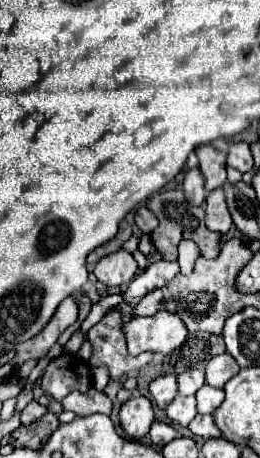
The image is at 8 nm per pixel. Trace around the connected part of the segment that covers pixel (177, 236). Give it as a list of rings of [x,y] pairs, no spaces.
[[[181,189],[163,191],[163,193],[157,193],[157,195],[149,197],[147,207],[149,207],[149,209],[157,215],[157,219],[159,219],[159,227],[151,233],[151,241],[153,241],[153,245],[157,247],[157,251],[161,253],[161,257],[163,257],[165,261],[177,261],[177,245],[179,245],[181,239],[191,239],[191,241],[195,241],[203,257],[207,257],[207,259],[217,257],[221,233],[209,231],[209,229],[205,227],[203,209],[201,209],[201,207],[195,207],[195,205],[191,205],[191,203],[187,203]]]

